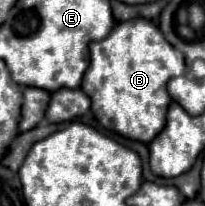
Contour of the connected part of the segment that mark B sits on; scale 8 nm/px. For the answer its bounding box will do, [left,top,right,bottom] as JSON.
[82,19,184,143]

